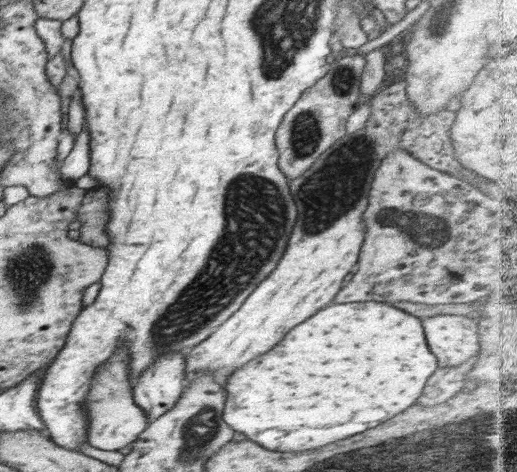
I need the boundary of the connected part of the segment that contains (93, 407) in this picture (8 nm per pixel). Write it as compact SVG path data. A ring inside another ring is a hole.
M121 344L109 361L97 370L91 381L90 393L85 401L85 410L89 417L87 442L96 449L118 451L138 439L149 421L145 411L133 400L133 384L129 379L129 351Z

